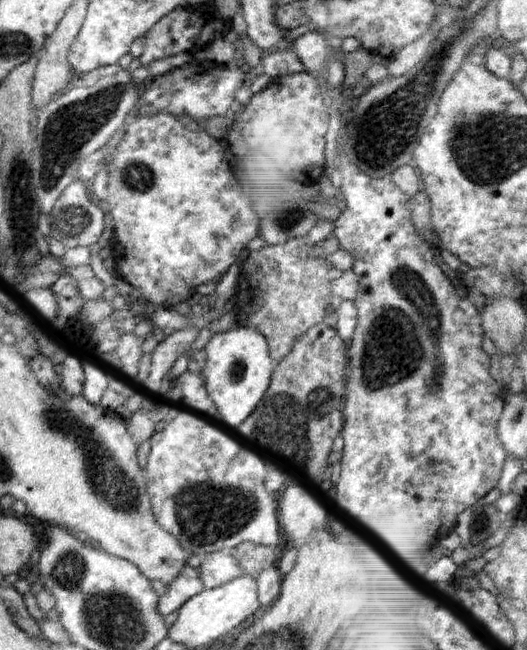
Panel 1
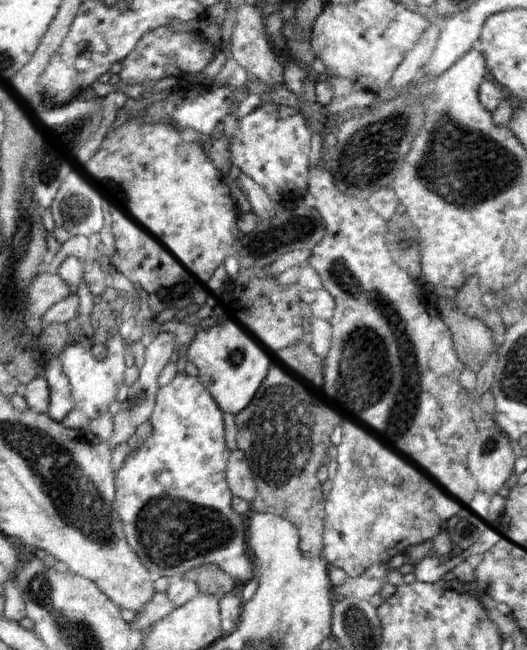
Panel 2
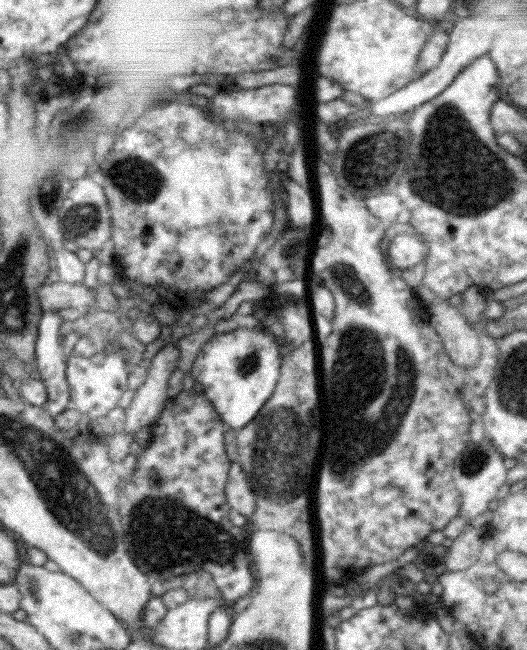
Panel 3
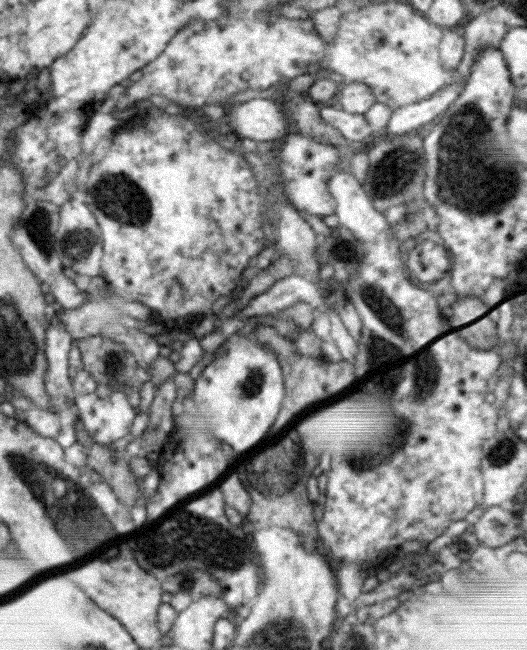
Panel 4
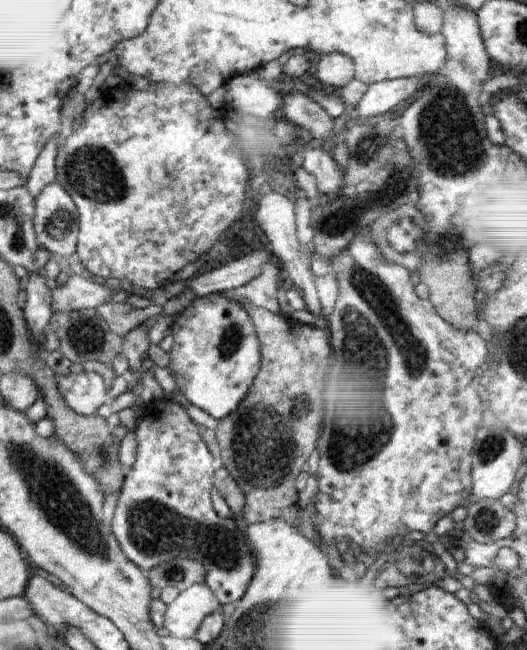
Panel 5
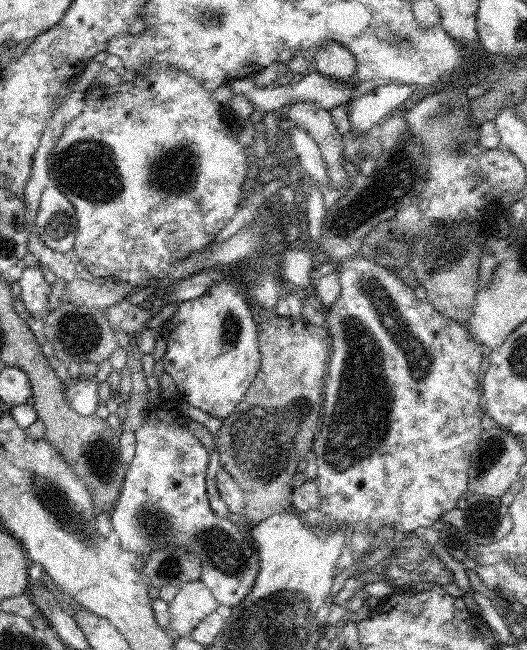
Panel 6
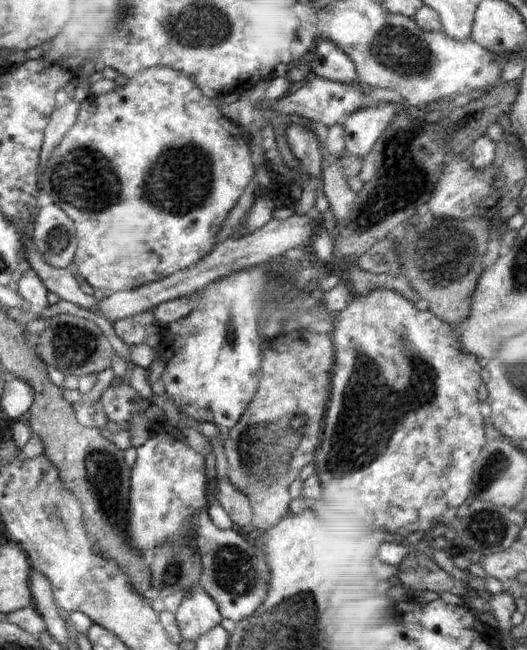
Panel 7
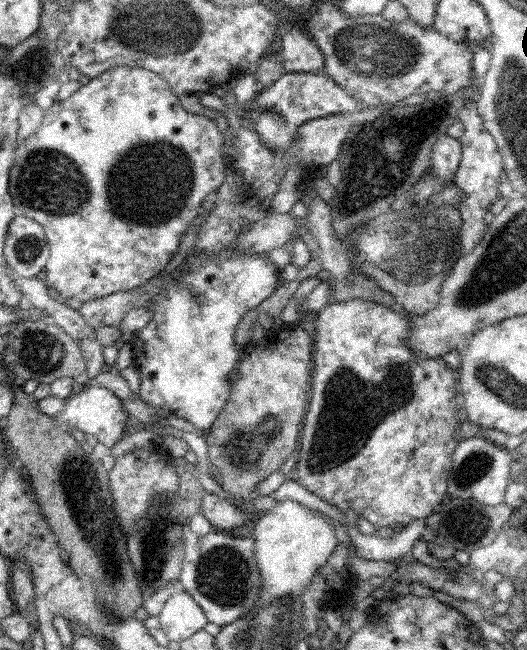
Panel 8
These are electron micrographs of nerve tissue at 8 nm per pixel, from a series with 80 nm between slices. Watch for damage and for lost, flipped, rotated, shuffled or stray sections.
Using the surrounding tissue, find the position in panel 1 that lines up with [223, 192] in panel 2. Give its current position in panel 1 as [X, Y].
[239, 173]

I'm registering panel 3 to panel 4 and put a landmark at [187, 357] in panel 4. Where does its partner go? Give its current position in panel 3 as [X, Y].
[186, 329]

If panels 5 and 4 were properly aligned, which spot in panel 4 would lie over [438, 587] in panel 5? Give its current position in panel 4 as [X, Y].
[444, 590]

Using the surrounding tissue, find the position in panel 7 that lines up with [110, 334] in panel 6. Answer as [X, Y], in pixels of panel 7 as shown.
[112, 347]

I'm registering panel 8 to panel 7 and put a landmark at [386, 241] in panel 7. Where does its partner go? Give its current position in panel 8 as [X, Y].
[359, 240]

